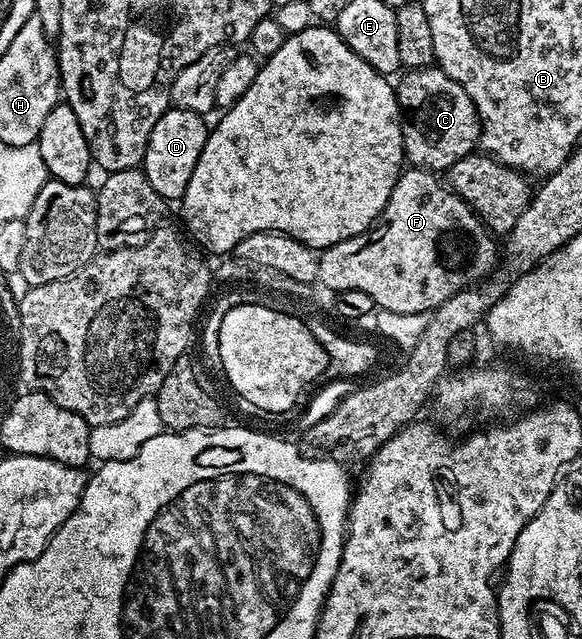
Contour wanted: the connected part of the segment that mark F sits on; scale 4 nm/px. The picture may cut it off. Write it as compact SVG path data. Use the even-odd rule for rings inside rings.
M407 167L402 175L398 177L396 186L392 186L392 194L388 198L384 210L378 215L378 219L374 221L371 227L358 236L348 238L344 242L336 242L336 246L321 249L318 257L317 283L319 285L323 284L326 288L331 288L331 293L334 294L344 291L363 291L364 294L368 294L369 298L374 300L375 305L381 310L392 310L396 314L420 314L421 312L429 314L444 302L448 302L448 298L452 298L452 294L460 294L460 290L473 288L475 284L485 281L500 263L499 241L494 233L483 224L477 212L470 209L470 203L467 200L460 199L453 188L447 186L443 181L442 185L438 180L441 179L435 173L427 172L424 168Z

